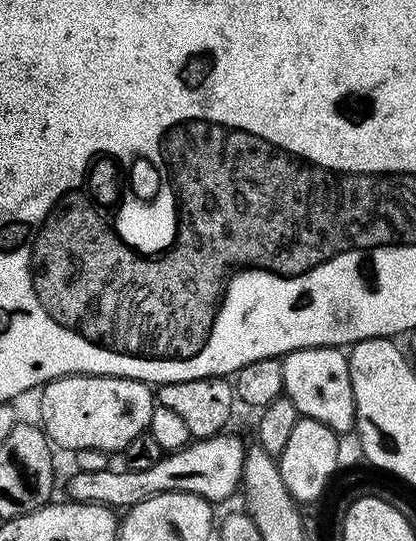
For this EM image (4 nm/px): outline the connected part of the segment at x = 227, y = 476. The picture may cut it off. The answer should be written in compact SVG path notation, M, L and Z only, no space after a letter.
M220 433L210 435L207 439L195 439L180 451L160 454L161 457L156 463L151 463L140 471L76 470L67 483L66 498L76 503L102 503L108 509L130 509L133 504L147 499L150 495L160 495L166 491L193 493L208 501L227 499L235 490L240 490L243 481L244 450L242 442L239 443L235 436L227 434Z

